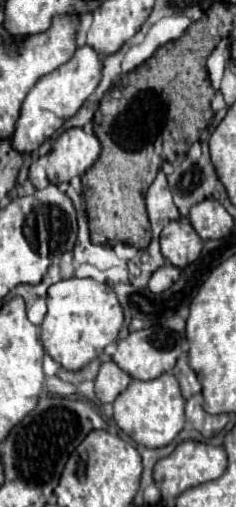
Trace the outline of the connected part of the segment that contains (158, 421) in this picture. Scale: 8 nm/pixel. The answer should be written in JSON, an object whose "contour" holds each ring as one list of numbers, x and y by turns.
{"contour":[[163,374,149,382,133,380,129,388,117,396,113,408,113,418,117,426,137,444,147,448,167,446,183,430,185,424,185,398,181,396,179,382,173,374]]}

